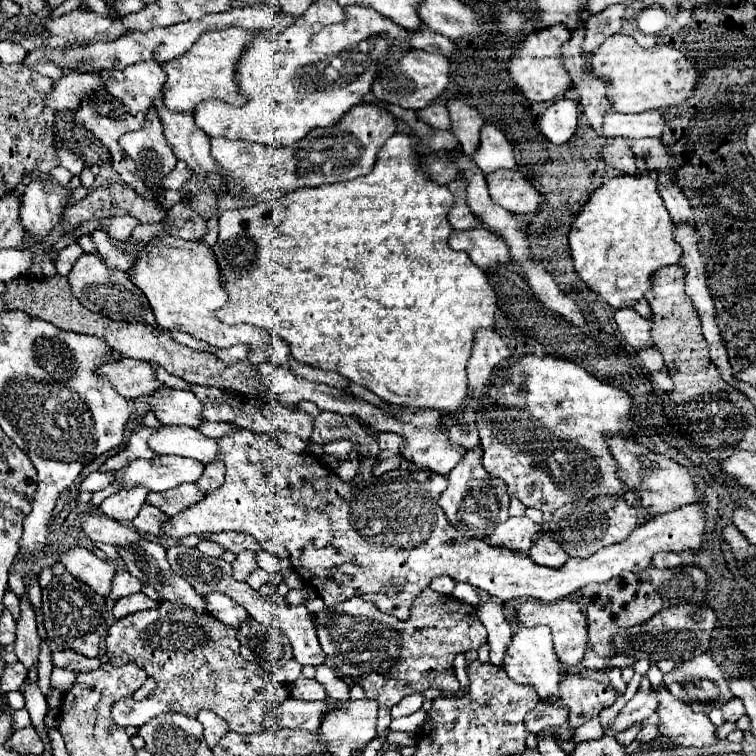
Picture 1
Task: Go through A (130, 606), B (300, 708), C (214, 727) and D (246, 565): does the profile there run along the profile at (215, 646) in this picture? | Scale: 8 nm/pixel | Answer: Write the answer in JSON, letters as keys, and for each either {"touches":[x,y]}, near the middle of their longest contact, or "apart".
{"A":{"touches":[137,611]},"B":{"touches":[276,706]},"C":{"touches":[215,714]},"D":"apart"}

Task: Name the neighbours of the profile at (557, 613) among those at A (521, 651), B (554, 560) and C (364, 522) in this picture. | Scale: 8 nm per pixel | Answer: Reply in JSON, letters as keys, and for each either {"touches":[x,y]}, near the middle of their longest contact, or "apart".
{"A":{"touches":[552,641]},"B":"apart","C":{"touches":[543,601]}}

